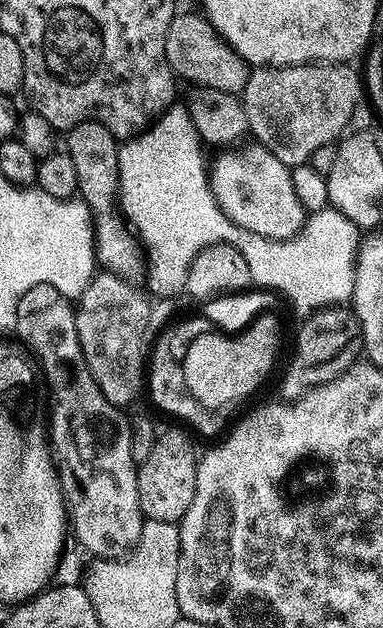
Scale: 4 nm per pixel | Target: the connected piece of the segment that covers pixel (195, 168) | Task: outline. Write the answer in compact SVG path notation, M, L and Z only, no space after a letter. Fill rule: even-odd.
M174 104L169 107L168 110L151 126L148 132L126 141L124 145L118 149L117 152L117 168L119 171L119 194L122 199L126 198L129 202L137 202L137 224L144 240L149 244L149 258L153 266L153 271L150 272L149 282L151 284L151 290L153 295L158 299L170 298L173 295L180 295L185 290L185 278L189 275L189 265L193 262L194 256L205 249L207 246L214 244L224 244L226 246L236 246L240 250L243 260L247 260L249 265L249 277L254 283L257 282L261 286L270 286L273 290L278 290L281 294L286 294L287 297L293 301L293 306L297 310L305 310L304 312L320 311L322 308L332 307L334 304L341 304L344 300L352 299L353 297L353 267L357 260L357 248L359 245L359 227L351 220L347 220L347 216L343 216L343 212L332 208L326 208L320 210L318 214L310 214L308 218L313 221L313 226L309 227L309 230L317 230L317 242L321 242L321 246L313 246L313 250L305 250L305 242L301 242L301 250L293 250L293 246L285 246L285 250L281 250L281 270L269 270L269 238L264 238L258 234L252 234L247 232L243 228L239 228L235 225L217 206L216 200L213 198L213 192L209 188L209 181L207 179L207 160L201 156L201 148L203 148L203 142L198 137L197 130L193 126L192 116L189 115L188 109L184 105ZM321 226L329 226L329 234L321 234Z

